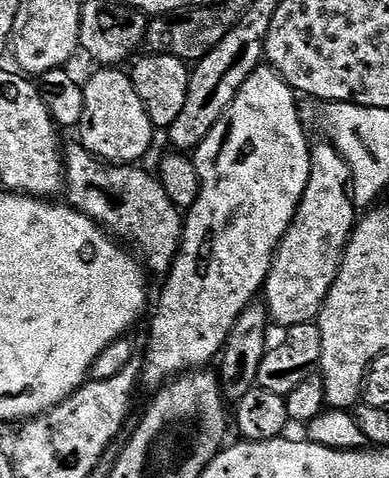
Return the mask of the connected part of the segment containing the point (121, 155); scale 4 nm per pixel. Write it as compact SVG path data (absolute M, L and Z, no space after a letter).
M101 67L96 71L98 73L89 82L86 80L83 85L85 94L83 95L83 117L79 126L79 134L81 133L79 144L106 163L131 165L140 162L140 157L153 145L155 130L143 107L143 99L135 95L132 76L117 67Z

